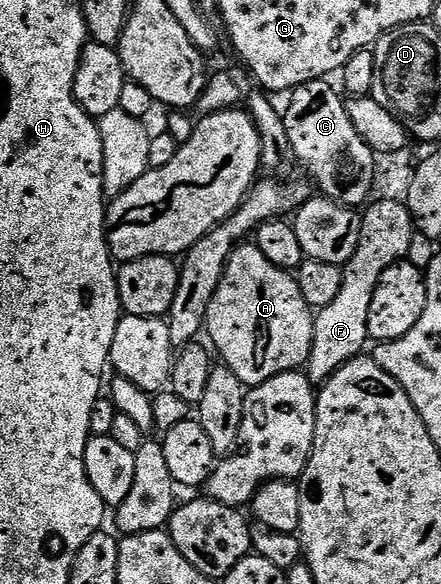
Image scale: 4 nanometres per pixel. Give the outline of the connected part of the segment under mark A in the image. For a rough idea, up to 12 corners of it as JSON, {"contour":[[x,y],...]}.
{"contour":[[254,244],[228,257],[207,333],[245,388],[300,370],[316,320]]}

